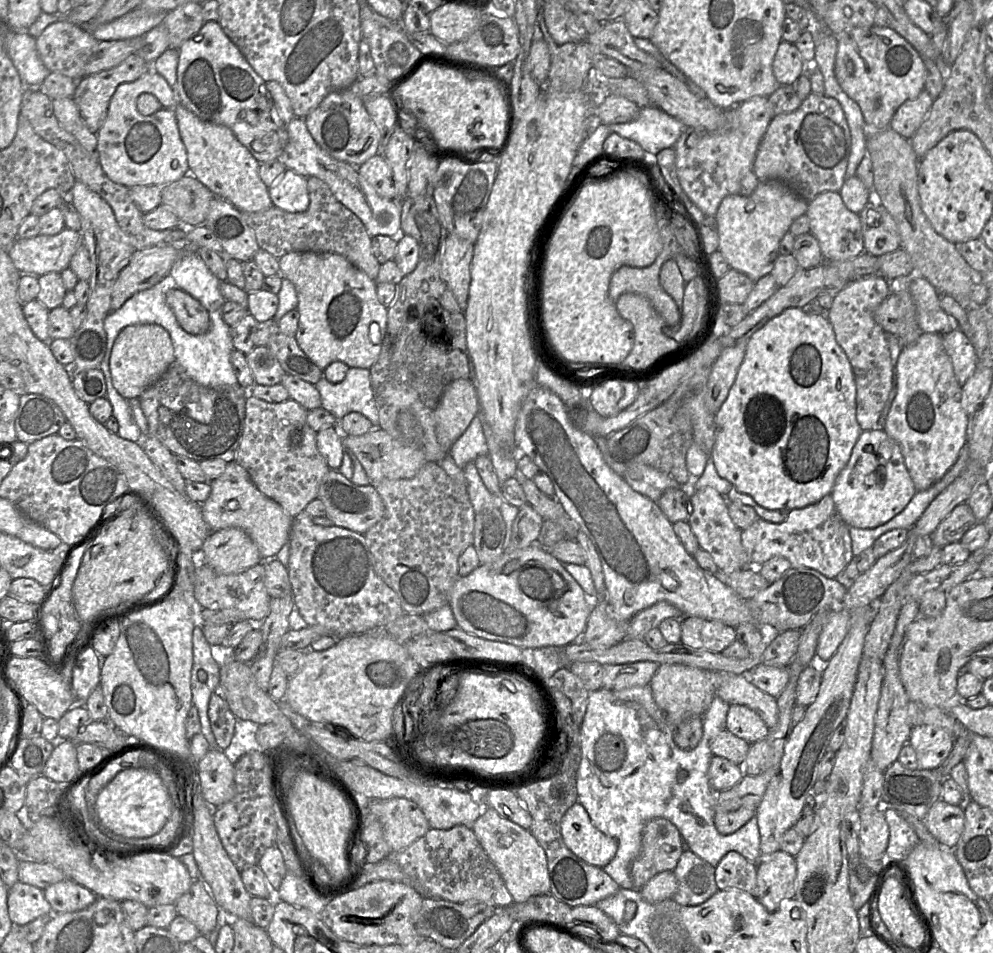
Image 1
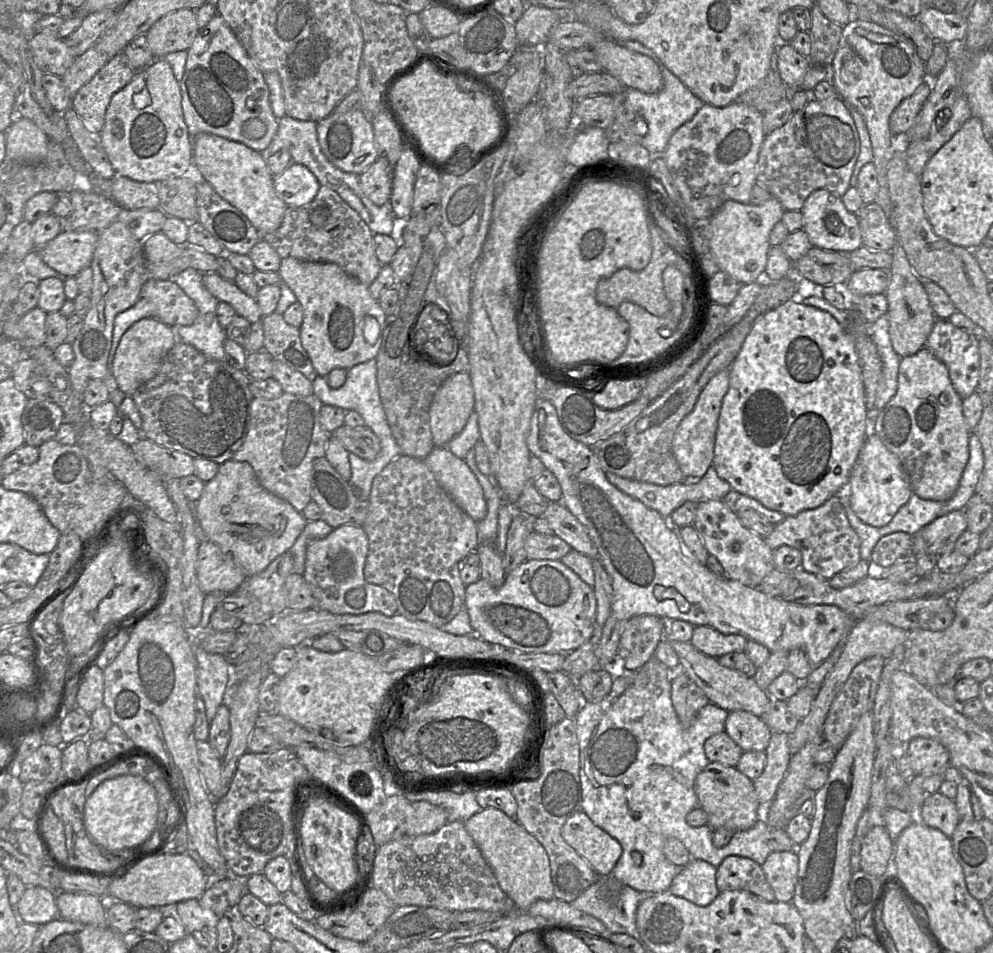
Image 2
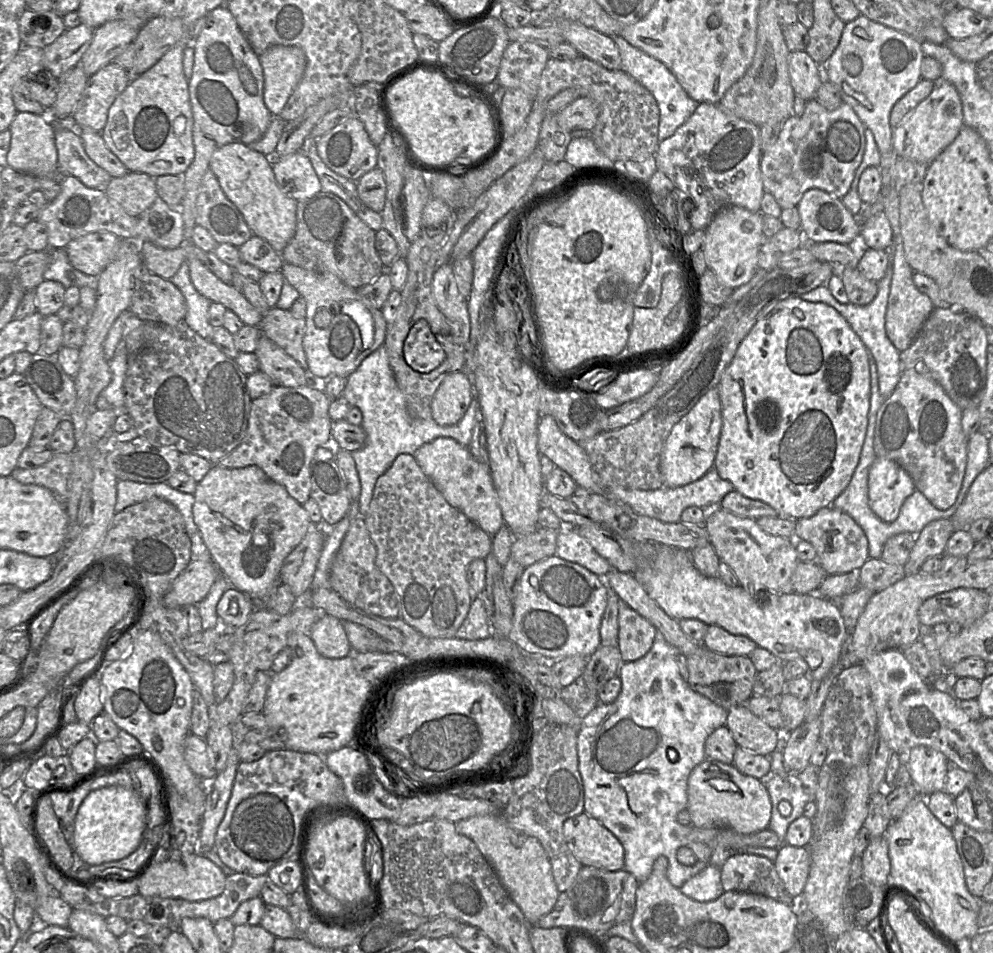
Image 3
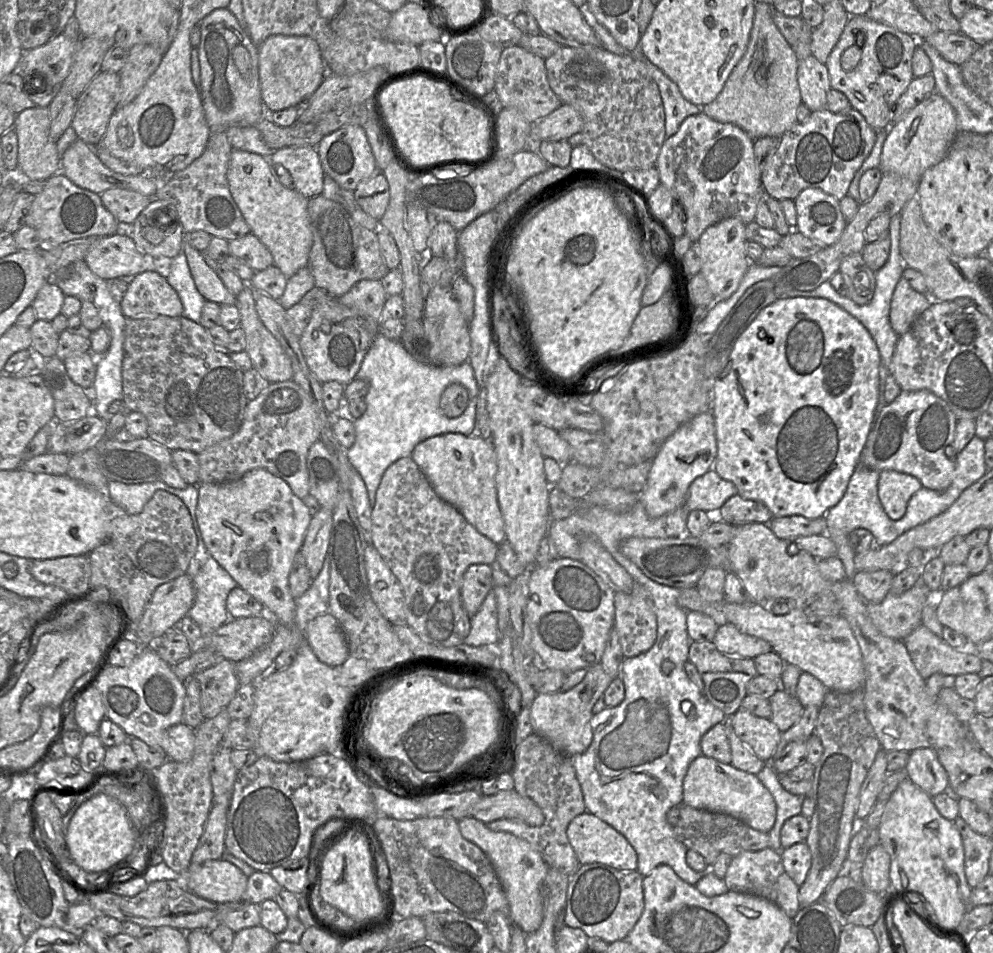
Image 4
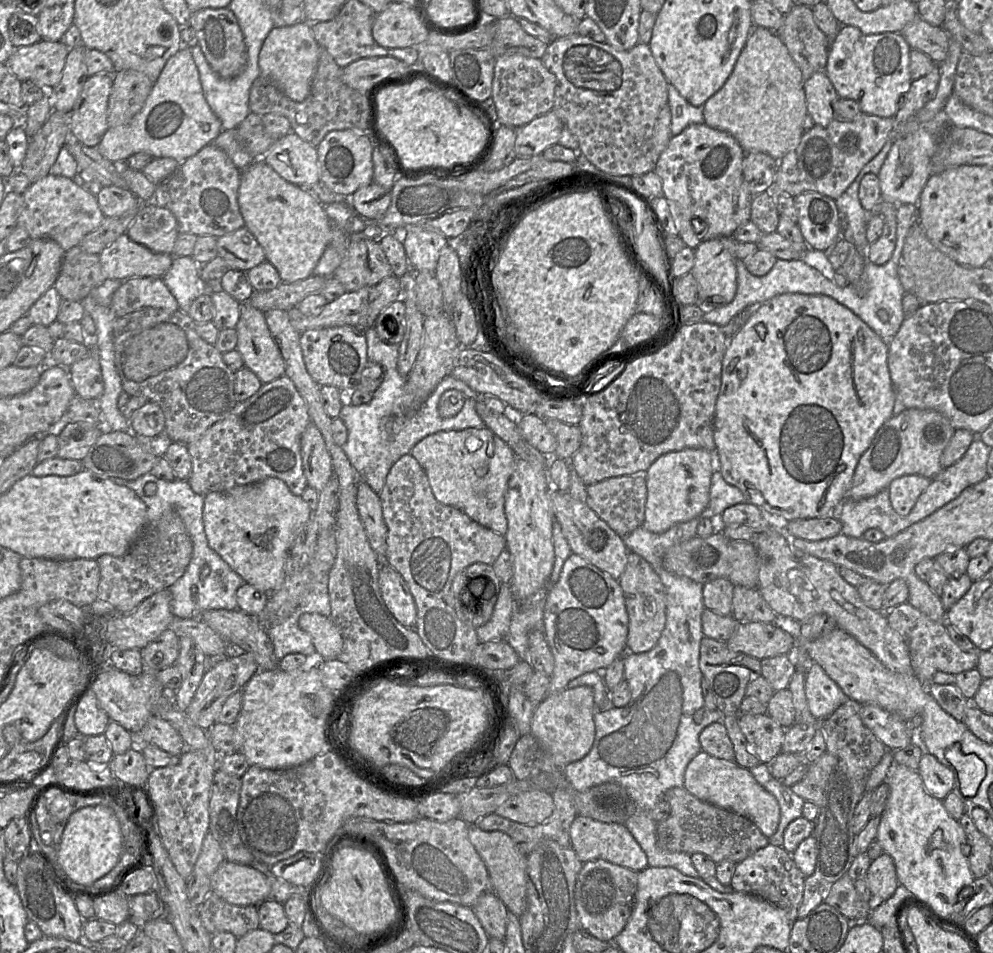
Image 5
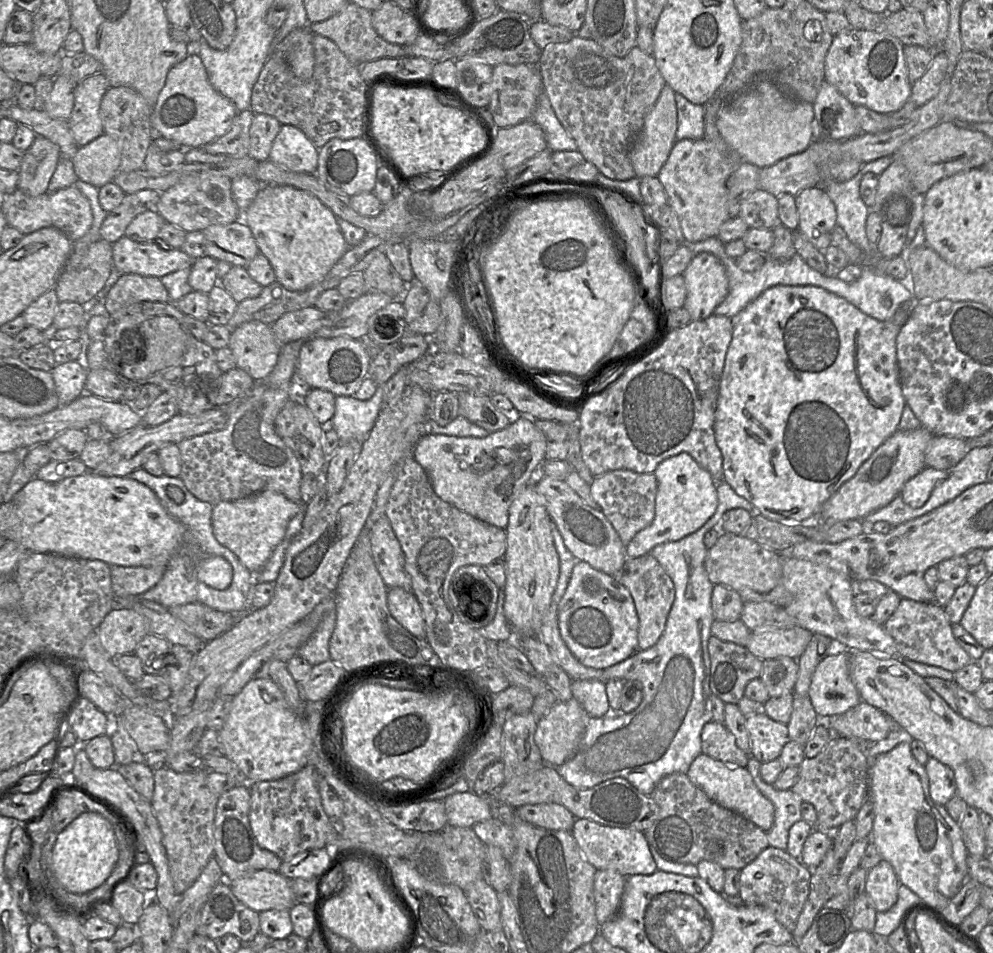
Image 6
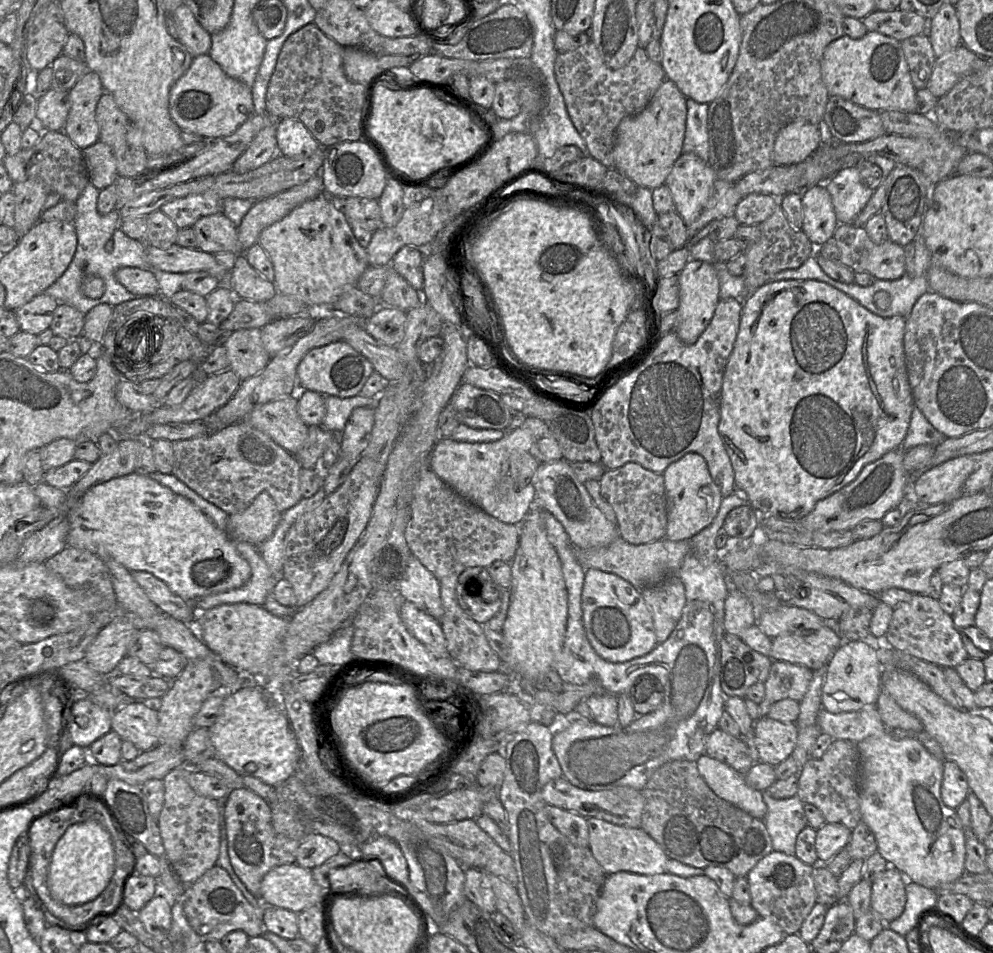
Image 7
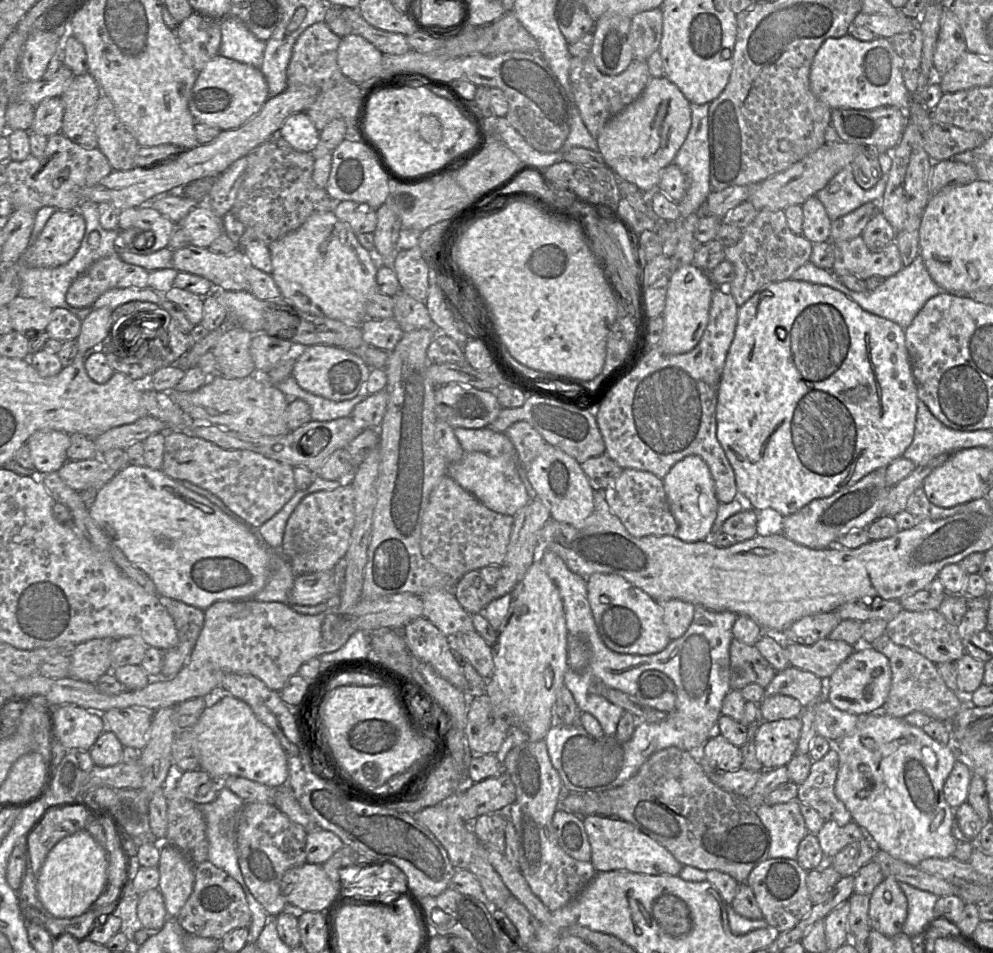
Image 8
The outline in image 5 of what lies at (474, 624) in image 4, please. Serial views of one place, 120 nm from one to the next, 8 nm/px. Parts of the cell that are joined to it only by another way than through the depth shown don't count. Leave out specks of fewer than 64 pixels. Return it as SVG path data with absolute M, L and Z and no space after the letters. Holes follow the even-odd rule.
M502 583L499 587L497 601L490 620L476 628L480 643L506 639L515 604L509 585Z

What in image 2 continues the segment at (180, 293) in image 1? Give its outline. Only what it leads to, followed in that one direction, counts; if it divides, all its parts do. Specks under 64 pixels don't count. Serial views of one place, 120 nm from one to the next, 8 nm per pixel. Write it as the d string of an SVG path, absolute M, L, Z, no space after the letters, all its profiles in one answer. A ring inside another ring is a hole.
M147 279L141 298L151 304L151 317L169 327L190 326L198 317L195 302L171 279Z

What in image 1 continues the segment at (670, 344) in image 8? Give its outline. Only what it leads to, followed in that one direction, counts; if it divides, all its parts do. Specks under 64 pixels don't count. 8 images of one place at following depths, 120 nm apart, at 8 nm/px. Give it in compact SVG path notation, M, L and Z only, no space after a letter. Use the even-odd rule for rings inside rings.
M760 180L749 196L728 195L715 214L719 234L718 250L729 264L753 281L770 274L779 253L783 236L798 217L806 214L809 201L778 180Z

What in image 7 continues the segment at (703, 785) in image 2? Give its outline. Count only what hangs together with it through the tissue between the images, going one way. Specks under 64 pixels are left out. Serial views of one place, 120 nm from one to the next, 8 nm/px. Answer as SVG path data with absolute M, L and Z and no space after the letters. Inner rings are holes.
M706 754L701 755L696 763L700 775L718 797L755 818L764 818L767 806L762 798L763 791L748 786L743 774Z

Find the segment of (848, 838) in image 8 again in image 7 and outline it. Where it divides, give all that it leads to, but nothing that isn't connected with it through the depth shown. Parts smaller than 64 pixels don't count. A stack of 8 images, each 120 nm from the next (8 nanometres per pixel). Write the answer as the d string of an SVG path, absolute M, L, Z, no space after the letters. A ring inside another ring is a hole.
M824 823L816 830L815 848L819 864L825 864L844 849L851 837L851 830L842 824Z

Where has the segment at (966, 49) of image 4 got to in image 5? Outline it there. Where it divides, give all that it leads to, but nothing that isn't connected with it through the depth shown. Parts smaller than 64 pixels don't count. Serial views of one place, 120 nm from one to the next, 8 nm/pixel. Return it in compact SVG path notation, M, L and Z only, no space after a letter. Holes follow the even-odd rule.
M918 15L900 34L911 49L925 53L935 64L940 64L946 59L950 37L942 27L932 26Z

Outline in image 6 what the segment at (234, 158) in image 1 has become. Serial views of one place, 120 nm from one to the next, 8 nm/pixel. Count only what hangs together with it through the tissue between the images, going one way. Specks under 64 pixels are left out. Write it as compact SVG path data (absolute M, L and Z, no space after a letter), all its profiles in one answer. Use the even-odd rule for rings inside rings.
M263 185L254 201L242 212L261 253L269 260L276 282L290 291L303 291L322 281L350 248L337 216L318 198L286 185Z

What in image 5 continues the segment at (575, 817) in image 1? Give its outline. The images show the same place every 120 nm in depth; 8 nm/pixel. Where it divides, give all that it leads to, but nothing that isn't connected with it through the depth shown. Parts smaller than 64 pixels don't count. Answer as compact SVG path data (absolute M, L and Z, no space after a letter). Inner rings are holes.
M577 815L570 827L570 837L571 847L582 863L605 860L635 872L641 872L648 867L646 853L624 824L602 822Z

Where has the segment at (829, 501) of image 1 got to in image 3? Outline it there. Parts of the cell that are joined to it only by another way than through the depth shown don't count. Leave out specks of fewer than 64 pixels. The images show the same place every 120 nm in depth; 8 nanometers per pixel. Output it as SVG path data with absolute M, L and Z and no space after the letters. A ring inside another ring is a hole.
M831 506L813 516L796 520L794 539L809 542L816 551L816 562L827 575L857 571L869 559L868 539L863 529L845 512Z

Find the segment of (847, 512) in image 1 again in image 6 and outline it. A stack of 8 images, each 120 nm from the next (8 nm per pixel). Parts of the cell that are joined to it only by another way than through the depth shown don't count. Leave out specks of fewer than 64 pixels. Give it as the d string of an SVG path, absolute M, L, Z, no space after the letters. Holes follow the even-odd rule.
M927 466L904 484L900 496L910 507L921 507L929 499L933 489L947 476L948 471Z

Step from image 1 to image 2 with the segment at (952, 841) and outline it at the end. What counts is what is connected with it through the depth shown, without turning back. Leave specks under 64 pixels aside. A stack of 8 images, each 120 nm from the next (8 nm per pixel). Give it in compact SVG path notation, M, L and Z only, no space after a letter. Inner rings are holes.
M939 791L924 800L917 816L926 826L938 829L950 838L961 820L955 801Z

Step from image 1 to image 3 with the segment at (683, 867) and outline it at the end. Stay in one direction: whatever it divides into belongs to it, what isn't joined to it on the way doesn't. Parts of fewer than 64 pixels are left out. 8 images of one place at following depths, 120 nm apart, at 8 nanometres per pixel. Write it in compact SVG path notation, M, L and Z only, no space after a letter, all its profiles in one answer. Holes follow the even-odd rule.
M707 865L705 869L687 880L679 889L684 895L698 902L716 900L724 893L720 868Z

